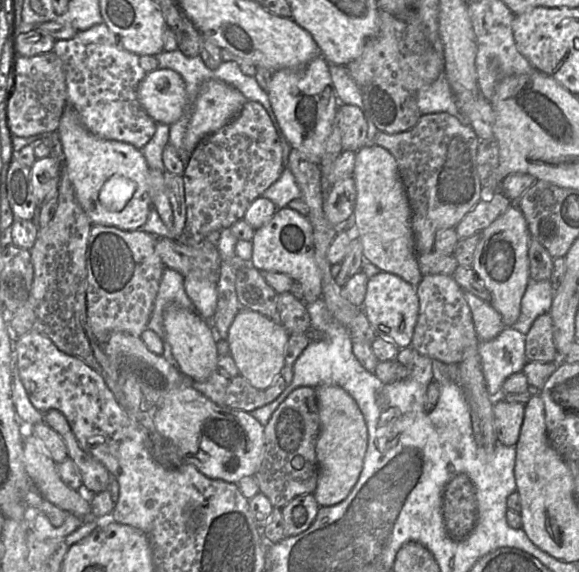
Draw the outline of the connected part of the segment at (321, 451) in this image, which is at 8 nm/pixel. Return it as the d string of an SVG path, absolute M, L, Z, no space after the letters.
M337 385L312 387L316 392L320 417L320 434L316 443L319 466L314 497L319 506L332 506L343 501L359 479L368 445L368 431L356 401Z

